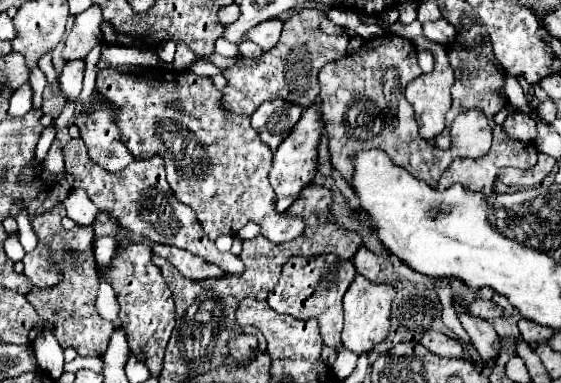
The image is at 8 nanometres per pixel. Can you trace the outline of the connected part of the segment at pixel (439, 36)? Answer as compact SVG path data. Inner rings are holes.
M442 18L435 22L426 22L422 27L426 38L442 45L450 44L456 39L455 28Z

